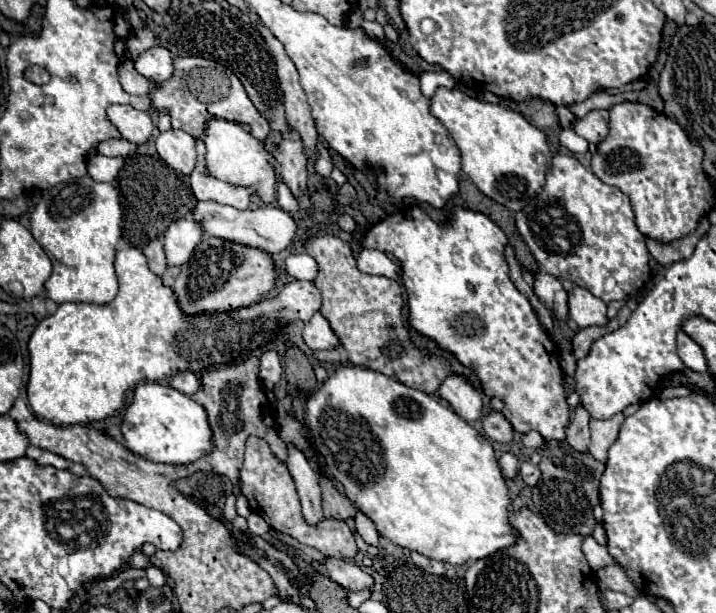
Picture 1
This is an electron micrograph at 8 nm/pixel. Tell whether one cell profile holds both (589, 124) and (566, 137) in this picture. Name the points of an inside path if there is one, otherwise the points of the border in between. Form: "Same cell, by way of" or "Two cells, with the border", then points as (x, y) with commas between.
Two cells, with the border (572, 127), (572, 129), (579, 136), (585, 138), (585, 140), (587, 140), (588, 143)

